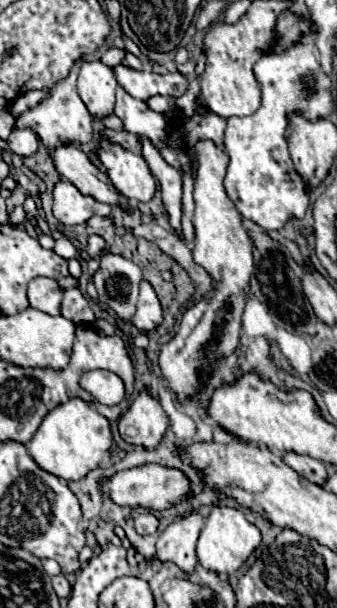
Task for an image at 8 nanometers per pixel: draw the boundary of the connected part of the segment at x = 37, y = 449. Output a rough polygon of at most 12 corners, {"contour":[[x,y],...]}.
{"contour":[[76,397],[44,417],[26,445],[70,483],[112,445],[108,419]]}

